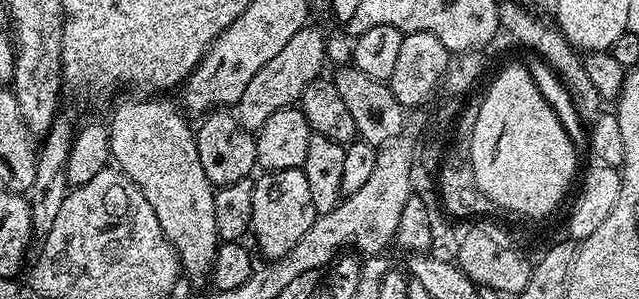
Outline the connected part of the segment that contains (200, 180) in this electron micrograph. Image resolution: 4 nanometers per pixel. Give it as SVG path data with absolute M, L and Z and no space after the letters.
M143 99L147 101L123 101L115 109L115 114L109 120L109 136L111 139L111 156L114 164L126 173L129 179L133 179L133 183L137 183L137 187L141 187L141 191L145 195L145 199L149 199L149 203L153 207L153 211L157 215L157 223L161 223L161 231L165 231L165 235L169 239L169 243L173 243L173 247L179 256L179 263L182 272L191 281L208 280L211 268L215 262L215 251L219 248L221 242L217 235L217 219L213 215L213 199L215 198L215 189L211 180L205 175L205 170L201 168L201 159L197 156L197 143L195 142L195 129L185 118L179 114L180 106L174 105L171 101L151 101L155 99Z

